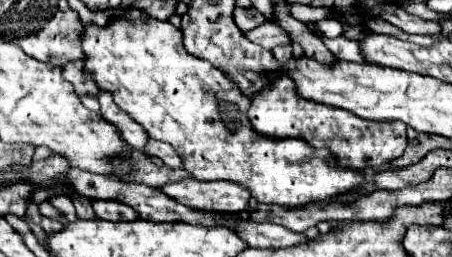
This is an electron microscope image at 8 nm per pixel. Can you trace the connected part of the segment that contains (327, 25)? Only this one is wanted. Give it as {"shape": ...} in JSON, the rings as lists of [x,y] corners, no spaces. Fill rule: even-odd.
{"shape":[[[321,19],[315,23],[315,35],[319,37],[339,37],[341,35],[341,23],[335,19]]]}

